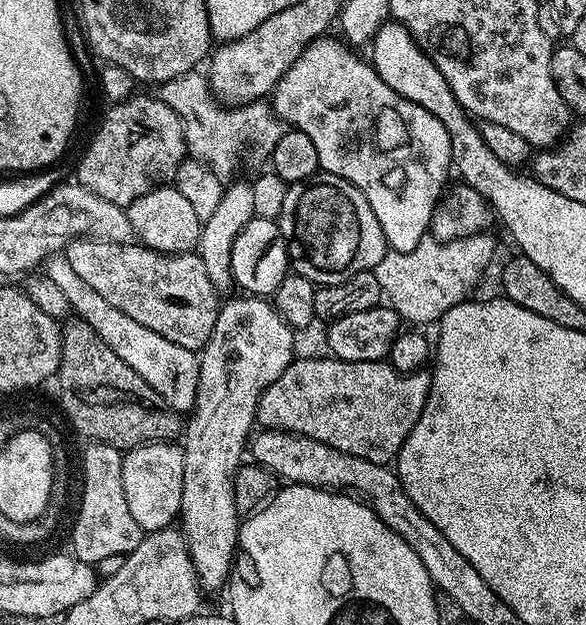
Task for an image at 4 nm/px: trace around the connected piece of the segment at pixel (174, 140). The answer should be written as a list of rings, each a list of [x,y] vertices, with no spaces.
[[[154,95],[140,96],[117,101],[109,108],[112,110],[105,115],[76,169],[75,180],[79,184],[94,191],[94,195],[102,195],[102,199],[125,207],[151,189],[167,186],[188,153],[178,115]]]

